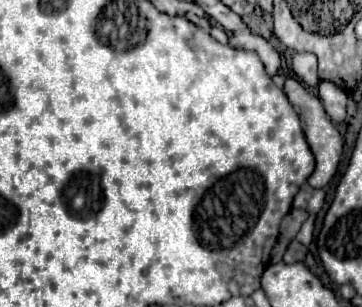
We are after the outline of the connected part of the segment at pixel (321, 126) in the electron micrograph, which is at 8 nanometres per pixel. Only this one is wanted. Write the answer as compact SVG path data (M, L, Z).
M288 78L286 80L286 94L288 94L290 102L294 106L300 106L302 112L304 112L306 140L308 140L308 146L310 146L314 158L316 158L316 170L312 172L312 176L308 178L308 182L314 188L322 188L322 186L326 186L330 182L330 178L334 176L334 172L338 168L338 162L340 162L340 154L342 154L342 138L340 138L340 132L336 130L336 124L324 112L322 102L314 94L308 94L308 90L298 80L294 80L294 78Z

